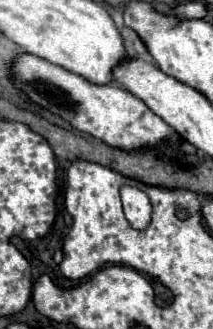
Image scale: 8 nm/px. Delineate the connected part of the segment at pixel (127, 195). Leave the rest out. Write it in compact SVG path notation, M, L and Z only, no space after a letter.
M122 186L120 190L122 196L122 206L128 222L134 228L146 228L150 222L150 200L148 196L132 186Z

